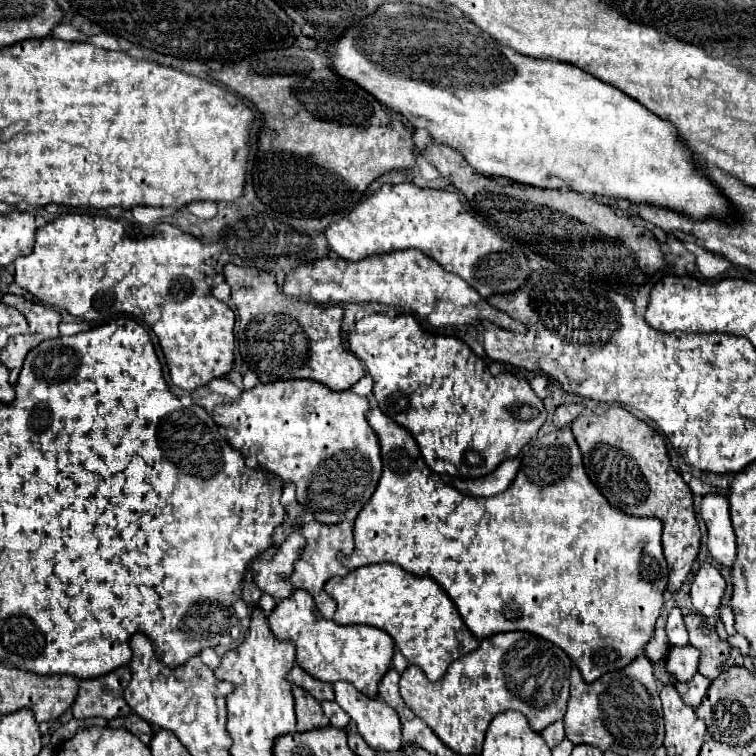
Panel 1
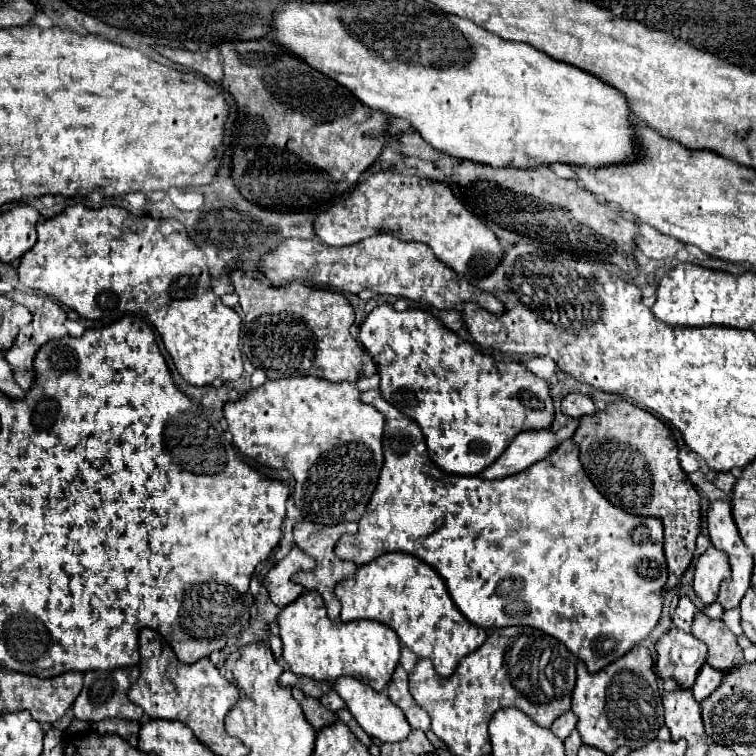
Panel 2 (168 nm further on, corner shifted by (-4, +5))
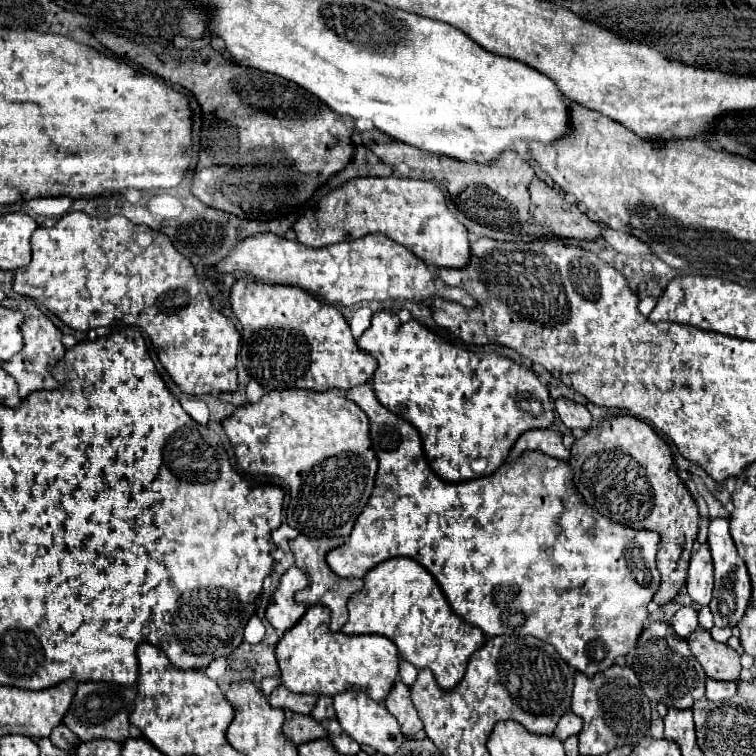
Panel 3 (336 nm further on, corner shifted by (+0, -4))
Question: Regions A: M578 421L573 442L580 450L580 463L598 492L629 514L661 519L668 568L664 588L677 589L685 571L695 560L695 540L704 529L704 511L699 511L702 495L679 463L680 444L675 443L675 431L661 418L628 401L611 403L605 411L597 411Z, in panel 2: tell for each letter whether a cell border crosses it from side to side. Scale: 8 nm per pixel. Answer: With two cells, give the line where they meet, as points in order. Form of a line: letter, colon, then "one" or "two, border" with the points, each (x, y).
A: one

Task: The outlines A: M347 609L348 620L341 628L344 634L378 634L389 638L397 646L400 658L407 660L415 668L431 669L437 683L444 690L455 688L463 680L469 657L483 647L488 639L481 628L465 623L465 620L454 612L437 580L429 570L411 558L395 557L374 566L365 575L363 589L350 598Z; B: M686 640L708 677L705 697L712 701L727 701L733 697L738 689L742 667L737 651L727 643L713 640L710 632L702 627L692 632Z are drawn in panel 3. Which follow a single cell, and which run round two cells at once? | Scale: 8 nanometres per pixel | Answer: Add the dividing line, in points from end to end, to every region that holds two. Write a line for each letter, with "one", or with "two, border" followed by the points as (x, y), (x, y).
A: one
B: two, border (708, 678), (723, 680), (737, 681)

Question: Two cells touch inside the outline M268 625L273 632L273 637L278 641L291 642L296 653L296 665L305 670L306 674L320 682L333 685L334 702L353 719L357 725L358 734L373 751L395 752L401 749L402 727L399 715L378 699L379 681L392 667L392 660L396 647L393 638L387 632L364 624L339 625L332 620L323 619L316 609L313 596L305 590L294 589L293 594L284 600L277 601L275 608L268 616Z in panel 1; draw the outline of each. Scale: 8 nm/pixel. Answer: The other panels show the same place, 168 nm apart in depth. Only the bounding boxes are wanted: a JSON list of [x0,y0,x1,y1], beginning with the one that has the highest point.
[[268,589,396,699],[333,682,402,752]]

